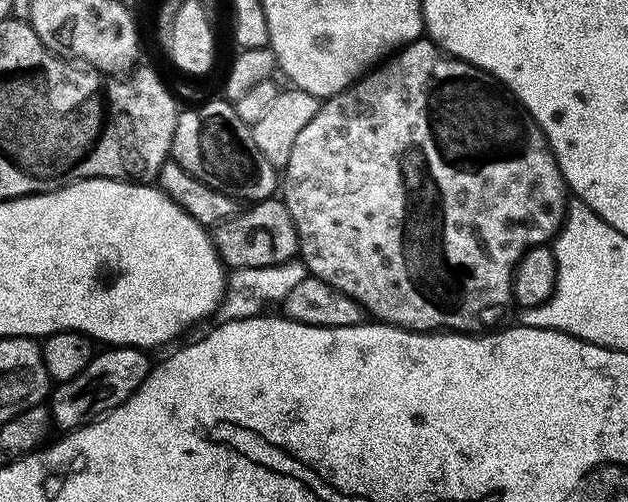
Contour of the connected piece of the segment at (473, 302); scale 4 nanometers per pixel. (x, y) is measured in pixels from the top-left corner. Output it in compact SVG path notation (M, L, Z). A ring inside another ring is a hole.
M420 37L415 42L407 44L398 53L390 56L382 65L368 70L363 78L346 87L339 95L333 95L331 98L320 102L319 112L315 114L313 121L309 121L309 125L305 125L305 129L301 129L301 134L297 137L296 144L293 145L293 153L289 156L289 161L285 168L285 178L281 183L281 198L287 204L289 215L293 217L293 223L297 225L299 255L301 256L301 262L305 264L308 272L314 278L325 281L325 285L333 285L333 289L341 289L341 293L353 297L353 301L357 301L362 305L364 312L368 316L374 317L380 324L402 327L405 331L421 331L424 333L479 333L484 329L498 328L500 325L508 322L508 320L506 321L507 314L510 313L511 307L513 308L515 297L515 270L517 269L517 265L523 260L523 254L530 247L542 247L550 244L555 236L558 235L559 228L563 226L563 220L567 217L569 188L567 182L563 179L561 169L557 165L555 155L551 152L551 146L547 144L545 133L537 125L535 118L527 112L526 107L512 95L511 90L503 83L500 83L491 72L474 67L471 63L464 63L462 59L444 53L436 44L431 42L430 38Z

